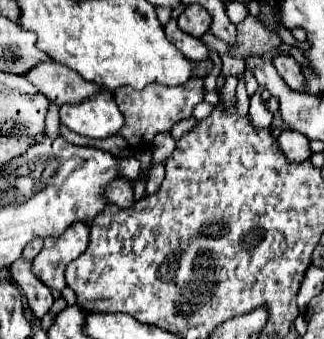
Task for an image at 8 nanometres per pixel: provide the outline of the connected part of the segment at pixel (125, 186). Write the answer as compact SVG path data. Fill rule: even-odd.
M115 179L109 189L107 189L107 199L109 203L115 203L117 207L125 209L125 207L131 207L133 205L133 183L129 179Z

